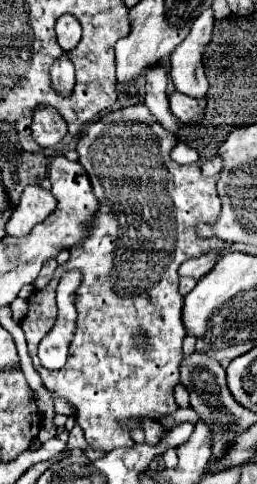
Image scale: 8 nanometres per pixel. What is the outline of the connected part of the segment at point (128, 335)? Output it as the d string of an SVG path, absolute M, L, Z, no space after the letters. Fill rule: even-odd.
M144 104L120 108L104 114L98 122L92 122L88 130L78 140L78 162L90 176L94 194L100 202L96 220L92 222L90 236L80 242L70 252L70 260L56 268L52 282L36 290L28 298L28 314L22 320L22 330L26 334L28 352L34 360L34 368L40 372L42 382L48 390L64 396L76 408L76 422L82 426L88 444L96 450L130 448L134 444L130 432L142 428L142 420L150 418L158 422L160 418L174 414L178 404L174 400L174 386L180 382L180 360L182 340L186 336L182 326L182 304L178 292L178 268L184 260L200 256L204 248L220 248L224 240L200 238L196 224L214 224L220 214L220 198L216 194L216 180L202 178L198 164L180 166L170 158L170 150L176 144L176 136L166 132L156 118L148 112ZM70 270L82 272L82 284L76 290L78 322L74 332L74 342L70 344L68 362L60 370L46 370L38 356L38 344L42 336L54 326L56 320L56 286L60 276ZM136 330L146 330L150 344L146 350L132 346L132 334Z

